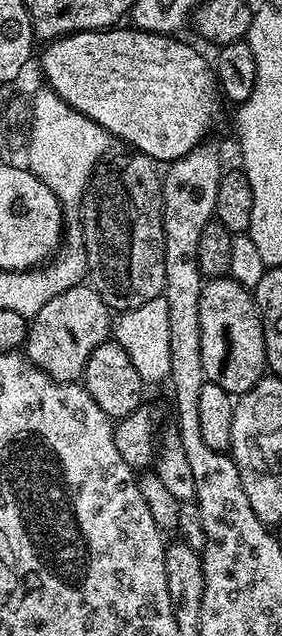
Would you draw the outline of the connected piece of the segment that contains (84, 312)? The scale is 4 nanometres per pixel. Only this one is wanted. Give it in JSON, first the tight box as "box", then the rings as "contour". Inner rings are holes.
{"box":[25,284,113,383],"contour":[[[80,284],[53,296],[41,312],[30,319],[25,343],[25,357],[38,370],[46,372],[54,382],[78,383],[85,364],[102,343],[108,341],[113,330],[113,314],[90,284]]]}

